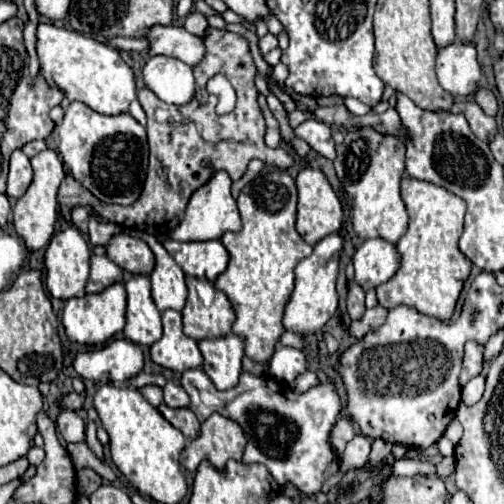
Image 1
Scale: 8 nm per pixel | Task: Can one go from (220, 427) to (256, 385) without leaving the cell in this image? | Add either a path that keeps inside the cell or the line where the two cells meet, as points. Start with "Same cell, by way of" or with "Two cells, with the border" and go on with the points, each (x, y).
Two cells, with the border (201, 422), (205, 421), (215, 412), (238, 422), (247, 437), (247, 445), (243, 452), (242, 461)

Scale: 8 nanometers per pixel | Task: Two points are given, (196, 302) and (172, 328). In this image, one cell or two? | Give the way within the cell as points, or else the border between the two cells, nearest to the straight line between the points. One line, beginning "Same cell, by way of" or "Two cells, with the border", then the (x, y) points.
Two cells, with the border (180, 311), (180, 315), (182, 315), (183, 332), (187, 336), (190, 336), (191, 338), (194, 338), (197, 341)

